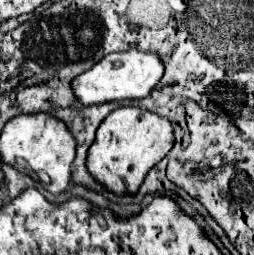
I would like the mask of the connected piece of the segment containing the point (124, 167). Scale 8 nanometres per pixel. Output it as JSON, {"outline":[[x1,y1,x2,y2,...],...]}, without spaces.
{"outline":[[117,108,99,126,95,142,87,152,89,174,113,194,137,194,147,172,173,148,169,120,139,108]]}

